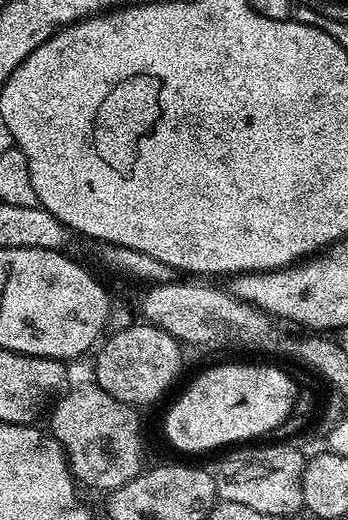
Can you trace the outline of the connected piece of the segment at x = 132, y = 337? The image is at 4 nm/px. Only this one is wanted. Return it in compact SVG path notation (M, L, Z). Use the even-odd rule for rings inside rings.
M130 324L113 332L117 334L110 333L96 351L98 354L95 385L115 400L128 403L134 408L142 408L141 406L147 405L148 402L159 401L172 388L173 381L181 374L183 350L182 343L159 327L140 325Z

